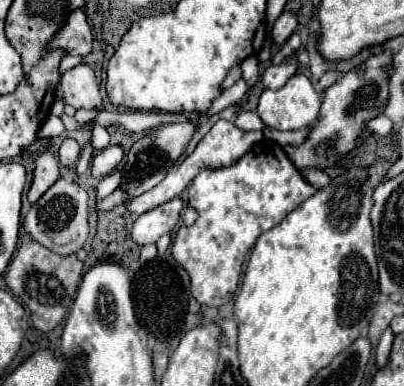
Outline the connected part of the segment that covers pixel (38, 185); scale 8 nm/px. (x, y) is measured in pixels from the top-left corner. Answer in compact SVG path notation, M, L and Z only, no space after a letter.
M47 149L41 157L37 157L35 163L35 175L33 175L33 183L31 189L27 193L27 199L31 203L39 201L39 197L59 179L59 161L53 155L53 149Z

